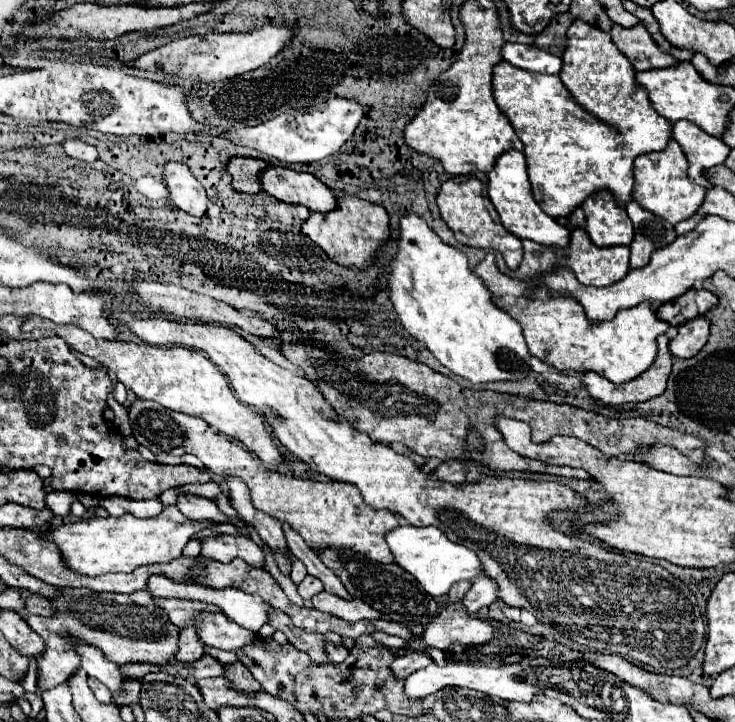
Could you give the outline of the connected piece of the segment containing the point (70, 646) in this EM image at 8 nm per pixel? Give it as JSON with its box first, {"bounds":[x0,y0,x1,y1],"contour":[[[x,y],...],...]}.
{"bounds":[26,588,180,688],"contour":[[[58,588],[60,596],[50,598],[52,606],[60,606],[60,618],[42,618],[42,616],[28,616],[26,622],[44,622],[44,642],[46,650],[42,658],[38,658],[38,688],[54,688],[56,684],[62,684],[74,676],[74,672],[80,668],[80,654],[76,650],[76,644],[90,644],[94,648],[100,648],[104,656],[114,662],[116,666],[124,664],[156,664],[156,666],[168,666],[178,662],[178,636],[180,628],[172,624],[162,608],[154,604],[154,598],[142,590],[132,594],[114,594],[114,592],[92,592],[88,588]]]}

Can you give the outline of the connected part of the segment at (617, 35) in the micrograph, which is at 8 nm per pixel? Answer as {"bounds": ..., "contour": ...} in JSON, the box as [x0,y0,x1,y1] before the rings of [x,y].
{"bounds":[610,24,678,72],"contour":[[[614,24],[610,36],[618,46],[618,50],[632,62],[632,66],[638,72],[652,68],[668,68],[678,64],[676,58],[672,58],[670,54],[662,52],[660,46],[656,46],[644,24],[636,24],[634,28],[624,28]]]}

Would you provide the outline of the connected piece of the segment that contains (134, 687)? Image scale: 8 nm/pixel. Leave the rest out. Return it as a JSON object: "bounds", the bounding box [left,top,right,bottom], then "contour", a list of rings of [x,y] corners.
{"bounds":[114,678,140,706],"contour":[[[126,678],[126,682],[124,682],[124,696],[114,696],[114,702],[116,702],[118,706],[138,704],[138,698],[140,698],[140,684]]]}

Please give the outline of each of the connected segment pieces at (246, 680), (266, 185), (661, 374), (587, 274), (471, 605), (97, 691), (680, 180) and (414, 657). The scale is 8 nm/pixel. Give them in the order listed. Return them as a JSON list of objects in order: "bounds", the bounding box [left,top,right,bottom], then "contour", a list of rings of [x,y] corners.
[{"bounds":[226,662,260,694],"contour":[[[234,662],[234,664],[228,664],[226,668],[228,668],[228,676],[226,678],[230,678],[232,688],[248,692],[248,694],[254,694],[254,692],[260,690],[260,684],[252,678],[252,674],[248,672],[248,668],[244,668],[244,664]]]},{"bounds":[260,168,336,212],"contour":[[[266,168],[260,174],[262,190],[280,202],[302,204],[316,212],[328,212],[336,208],[332,192],[308,172],[296,172],[290,168]]]},{"bounds":[582,334,674,404],"contour":[[[662,334],[658,338],[656,360],[640,378],[614,384],[596,372],[584,372],[582,382],[588,394],[604,404],[636,404],[662,394],[672,368],[672,354],[668,350],[668,340],[672,336],[674,334]]]},{"bounds":[506,228,630,286],"contour":[[[580,228],[572,230],[570,236],[570,244],[566,248],[558,248],[558,246],[544,246],[532,240],[522,240],[524,244],[524,260],[518,266],[518,270],[506,270],[508,276],[518,278],[518,280],[532,280],[538,278],[546,272],[556,272],[560,268],[568,268],[576,274],[576,278],[586,284],[586,286],[610,286],[616,284],[618,280],[622,280],[626,276],[626,266],[628,264],[628,256],[630,250],[628,246],[608,246],[608,248],[596,248],[592,244],[592,240],[588,240],[588,234]]]},{"bounds":[462,574,498,614],"contour":[[[484,574],[484,576],[480,576],[480,580],[476,580],[476,582],[472,584],[472,588],[466,592],[462,604],[464,604],[464,608],[466,608],[468,612],[474,614],[474,612],[482,610],[484,606],[490,606],[490,604],[496,602],[496,600],[498,600],[498,584]]]},{"bounds":[88,678,112,704],"contour":[[[88,678],[88,686],[90,686],[90,690],[94,692],[94,696],[96,696],[100,702],[104,702],[104,704],[112,702],[112,694],[108,692],[108,688],[104,688],[104,684],[100,684],[98,680]]]},{"bounds":[632,140,706,224],"contour":[[[670,140],[668,146],[660,152],[650,152],[650,154],[638,156],[634,160],[636,188],[634,188],[632,200],[636,200],[644,210],[652,212],[654,216],[658,216],[670,224],[678,224],[682,220],[692,218],[696,214],[696,210],[700,208],[706,190],[688,180],[686,168],[688,168],[686,156],[674,140]]]},{"bounds":[392,650,434,678],"contour":[[[408,650],[404,652],[402,656],[398,656],[394,662],[392,662],[392,672],[396,672],[396,676],[400,678],[406,678],[410,676],[412,672],[420,670],[420,668],[426,668],[428,664],[432,664],[434,660],[424,654],[424,652],[414,652],[414,650]]]}]

